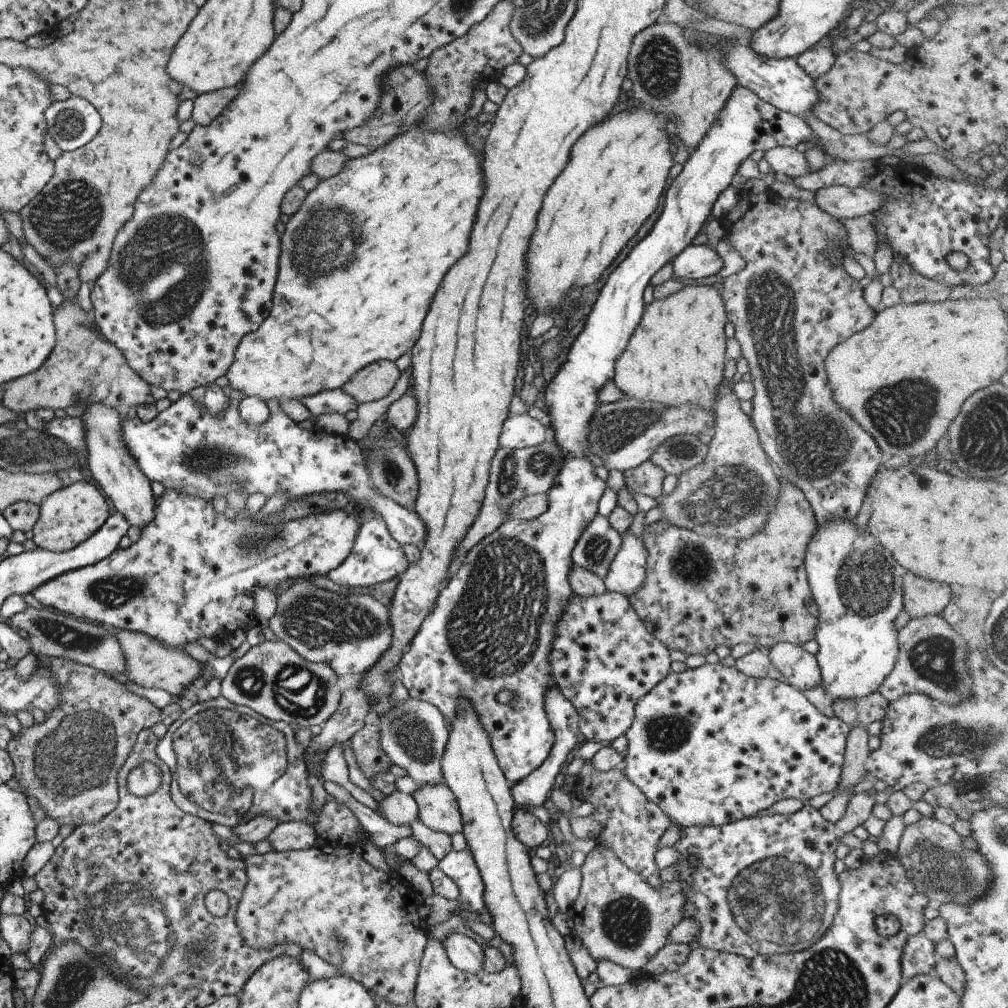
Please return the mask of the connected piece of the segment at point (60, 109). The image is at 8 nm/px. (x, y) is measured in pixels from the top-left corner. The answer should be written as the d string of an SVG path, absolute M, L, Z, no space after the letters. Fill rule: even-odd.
M71 95L67 100L52 101L43 112L46 124L46 133L51 136L55 144L62 151L75 151L84 144L87 144L101 128L99 113L84 98Z

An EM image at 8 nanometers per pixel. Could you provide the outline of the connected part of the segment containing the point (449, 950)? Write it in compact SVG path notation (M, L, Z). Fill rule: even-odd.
M451 933L441 940L449 962L460 971L475 974L481 970L483 949L471 938L459 933Z

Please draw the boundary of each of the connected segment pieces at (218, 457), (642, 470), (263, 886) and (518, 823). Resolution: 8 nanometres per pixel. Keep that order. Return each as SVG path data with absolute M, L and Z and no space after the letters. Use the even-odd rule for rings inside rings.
M189 393L182 394L177 401L169 404L165 410L157 413L157 416L150 420L140 420L137 417L127 420L122 416L121 434L123 434L125 450L131 454L131 458L135 458L135 464L139 466L139 470L143 472L143 476L149 482L155 480L163 488L179 490L179 492L191 494L197 498L205 498L205 500L211 500L215 496L224 497L227 492L237 490L237 488L241 488L247 495L259 492L267 499L275 494L285 494L287 502L301 498L301 496L309 496L309 494L345 492L352 498L351 507L359 509L367 504L367 508L371 508L373 514L377 514L377 517L385 522L387 532L397 544L401 546L411 544L418 549L425 544L427 528L421 522L418 514L373 492L358 443L346 436L327 434L315 426L311 430L299 428L295 421L287 417L287 414L283 414L278 400L266 402L269 416L263 424L245 424L237 412L239 399L239 396L230 394L229 406L221 418L211 416L205 407L199 413L199 408L191 400Z
M651 460L643 461L639 466L625 470L624 486L631 492L645 494L658 500L661 497L661 482L666 476L663 468L655 466Z
M317 842L307 850L298 851L269 851L262 855L243 855L243 864L245 864L246 883L242 890L241 898L237 903L235 910L235 926L239 930L242 941L253 950L269 950L279 944L295 944L301 950L307 950L316 957L321 958L323 962L339 970L342 977L349 977L361 983L367 991L377 998L383 998L383 1002L389 1002L391 1006L405 1006L413 1002L416 976L419 963L422 957L422 950L426 943L426 933L428 925L422 917L420 910L413 905L413 896L409 894L409 886L396 873L381 872L381 870L372 867L363 857L358 848L341 847L332 844Z
M516 808L511 818L513 836L526 848L537 848L547 838L546 825L525 809Z

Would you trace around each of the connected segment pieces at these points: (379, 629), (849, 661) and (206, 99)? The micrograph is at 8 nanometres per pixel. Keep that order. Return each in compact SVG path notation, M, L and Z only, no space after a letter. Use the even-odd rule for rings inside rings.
M296 578L287 590L276 596L276 603L275 614L267 622L273 634L279 641L286 642L301 658L309 662L328 664L337 677L369 670L379 660L379 656L391 646L389 610L368 595L335 594L317 588L309 579Z
M833 518L833 520L827 520L825 524L816 524L815 534L811 536L811 540L807 542L805 548L805 556L803 556L803 568L805 569L806 581L811 591L812 600L815 601L818 615L817 626L815 626L814 641L818 644L817 654L815 654L815 660L818 664L821 677L821 688L823 692L831 697L832 700L845 700L846 698L863 698L868 694L873 694L877 691L883 679L891 672L893 664L895 662L895 656L897 656L897 632L895 626L893 626L893 620L897 614L903 609L902 605L902 590L901 590L901 578L905 574L906 570L897 564L893 560L891 553L879 544L871 534L867 532L860 532L859 528L855 528L855 524L851 520L839 520L839 518Z
M239 85L221 88L207 94L197 95L192 101L192 121L196 128L207 126L213 118L221 114L221 110L239 94Z

